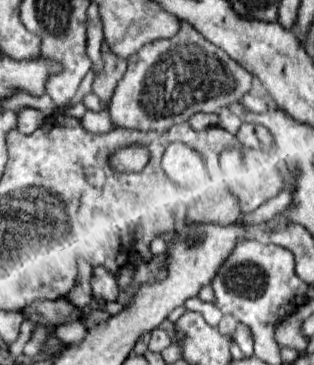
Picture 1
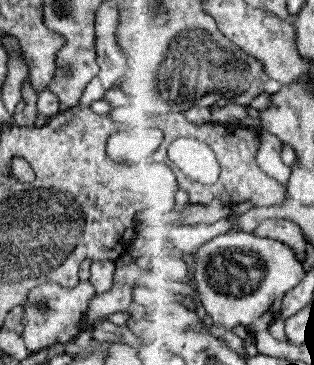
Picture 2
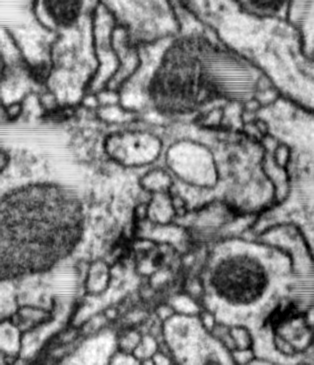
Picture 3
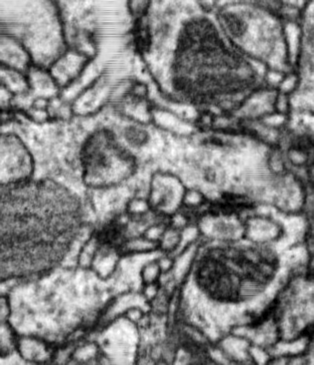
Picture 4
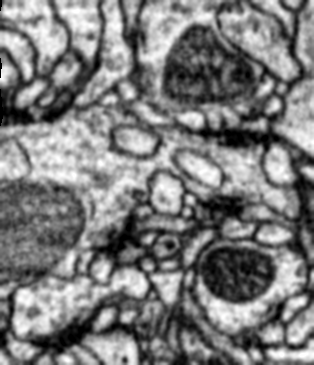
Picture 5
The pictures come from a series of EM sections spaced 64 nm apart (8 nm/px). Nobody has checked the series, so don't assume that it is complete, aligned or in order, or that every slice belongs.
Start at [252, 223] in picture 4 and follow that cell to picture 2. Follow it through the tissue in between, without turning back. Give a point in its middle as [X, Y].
[271, 229]

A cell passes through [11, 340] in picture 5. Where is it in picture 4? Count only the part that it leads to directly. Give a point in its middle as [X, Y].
[33, 349]

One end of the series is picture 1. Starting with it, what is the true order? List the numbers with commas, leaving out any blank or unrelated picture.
1, 3, 2, 5, 4

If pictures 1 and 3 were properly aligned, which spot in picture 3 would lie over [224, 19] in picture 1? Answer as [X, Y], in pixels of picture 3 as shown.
[231, 19]

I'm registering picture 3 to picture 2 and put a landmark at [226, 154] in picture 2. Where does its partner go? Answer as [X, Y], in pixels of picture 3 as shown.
[227, 158]

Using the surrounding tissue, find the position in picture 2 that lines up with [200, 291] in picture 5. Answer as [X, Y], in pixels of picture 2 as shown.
[197, 292]

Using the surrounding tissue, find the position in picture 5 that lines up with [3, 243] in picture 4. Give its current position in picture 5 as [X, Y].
[3, 244]

